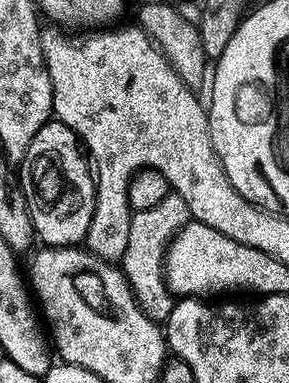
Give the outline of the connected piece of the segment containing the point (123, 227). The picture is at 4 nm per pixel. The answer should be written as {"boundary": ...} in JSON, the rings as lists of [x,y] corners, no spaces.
{"boundary":[[[51,26],[44,27],[41,32],[43,61],[49,70],[49,82],[53,90],[51,111],[54,119],[74,130],[86,155],[93,161],[95,205],[85,247],[99,259],[108,262],[119,262],[128,245],[133,213],[129,204],[129,186],[135,173],[143,168],[155,168],[168,178],[183,176],[181,193],[192,217],[200,224],[213,226],[213,230],[221,234],[227,232],[227,185],[230,184],[210,138],[208,109],[204,101],[194,96],[196,93],[175,73],[162,50],[142,28],[119,27],[111,26],[106,30],[79,34],[75,42],[67,37],[70,35]]]}

